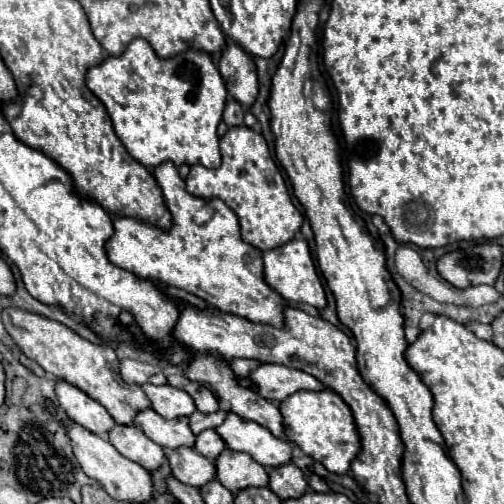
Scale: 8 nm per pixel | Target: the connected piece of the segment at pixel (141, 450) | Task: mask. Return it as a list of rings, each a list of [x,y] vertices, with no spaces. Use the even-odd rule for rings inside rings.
[[[114,426],[110,432],[112,446],[126,458],[138,462],[146,470],[158,470],[164,462],[164,448],[152,442],[140,428],[136,426]]]

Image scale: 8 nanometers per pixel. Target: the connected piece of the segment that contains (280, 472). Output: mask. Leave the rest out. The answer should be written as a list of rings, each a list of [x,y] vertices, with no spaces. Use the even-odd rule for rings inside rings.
[[[294,464],[268,468],[268,474],[270,474],[268,486],[280,500],[300,498],[308,492],[308,482],[306,482],[304,474],[300,472],[300,468],[296,468]]]

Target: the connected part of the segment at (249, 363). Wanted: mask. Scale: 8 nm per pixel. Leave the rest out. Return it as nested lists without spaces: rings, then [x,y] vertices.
[[[233,358],[230,360],[230,367],[238,378],[247,377],[260,364],[261,362],[250,359]]]

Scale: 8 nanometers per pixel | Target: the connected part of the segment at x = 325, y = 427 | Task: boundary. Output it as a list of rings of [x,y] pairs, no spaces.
[[[298,390],[280,402],[286,440],[298,446],[306,456],[324,464],[326,470],[346,474],[350,462],[360,454],[360,438],[346,402],[332,390]]]

